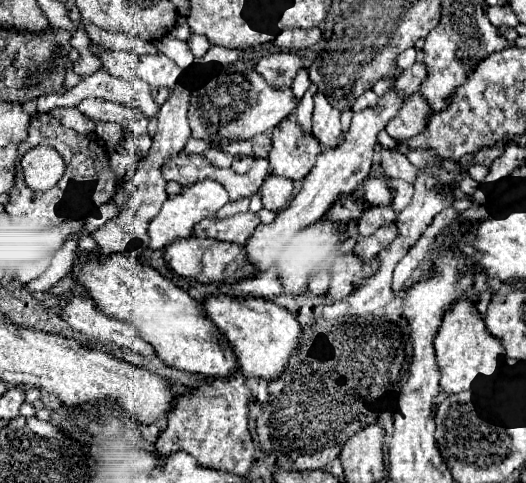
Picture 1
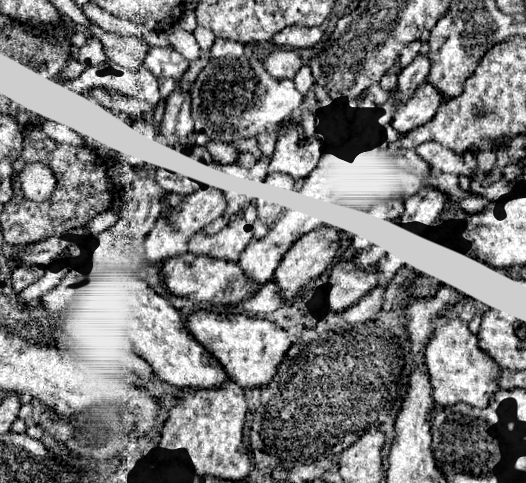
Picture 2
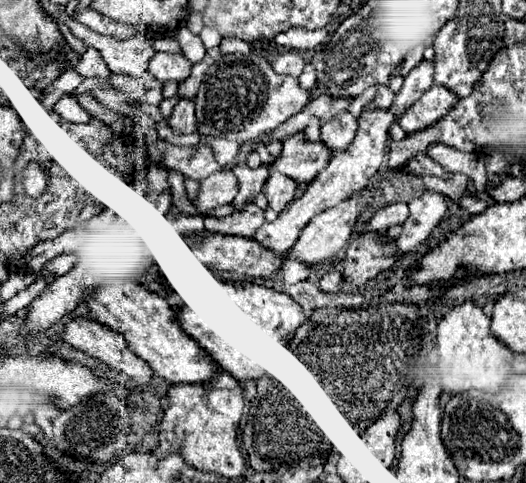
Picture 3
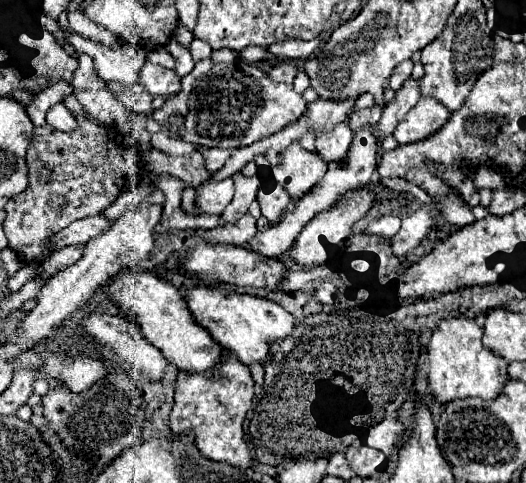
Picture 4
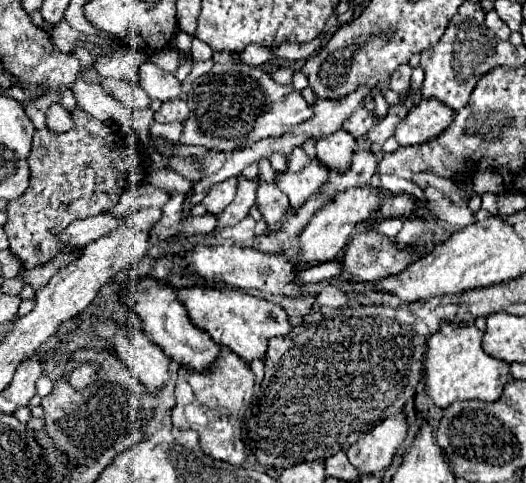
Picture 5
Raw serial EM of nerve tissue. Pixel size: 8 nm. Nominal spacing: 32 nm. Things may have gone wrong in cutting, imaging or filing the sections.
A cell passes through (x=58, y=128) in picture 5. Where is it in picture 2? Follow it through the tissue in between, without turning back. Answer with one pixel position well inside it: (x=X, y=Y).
(x=62, y=133)

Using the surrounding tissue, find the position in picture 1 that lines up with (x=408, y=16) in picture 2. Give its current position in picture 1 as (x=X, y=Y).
(x=403, y=27)

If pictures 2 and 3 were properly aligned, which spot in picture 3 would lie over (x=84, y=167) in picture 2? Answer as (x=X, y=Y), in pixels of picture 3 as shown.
(x=98, y=147)

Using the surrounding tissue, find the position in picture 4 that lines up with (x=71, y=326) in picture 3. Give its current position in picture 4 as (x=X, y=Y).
(x=83, y=314)

